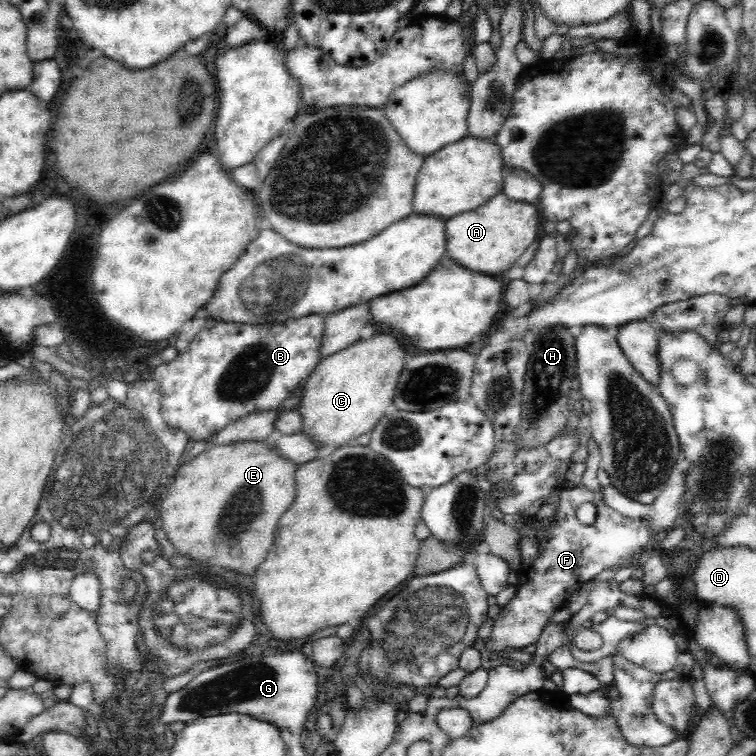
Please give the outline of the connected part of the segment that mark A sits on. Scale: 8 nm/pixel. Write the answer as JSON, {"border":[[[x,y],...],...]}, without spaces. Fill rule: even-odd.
{"border":[[[504,193],[495,194],[482,206],[446,220],[447,254],[474,272],[504,277],[526,248],[540,236],[541,216],[534,203],[512,200]]]}

